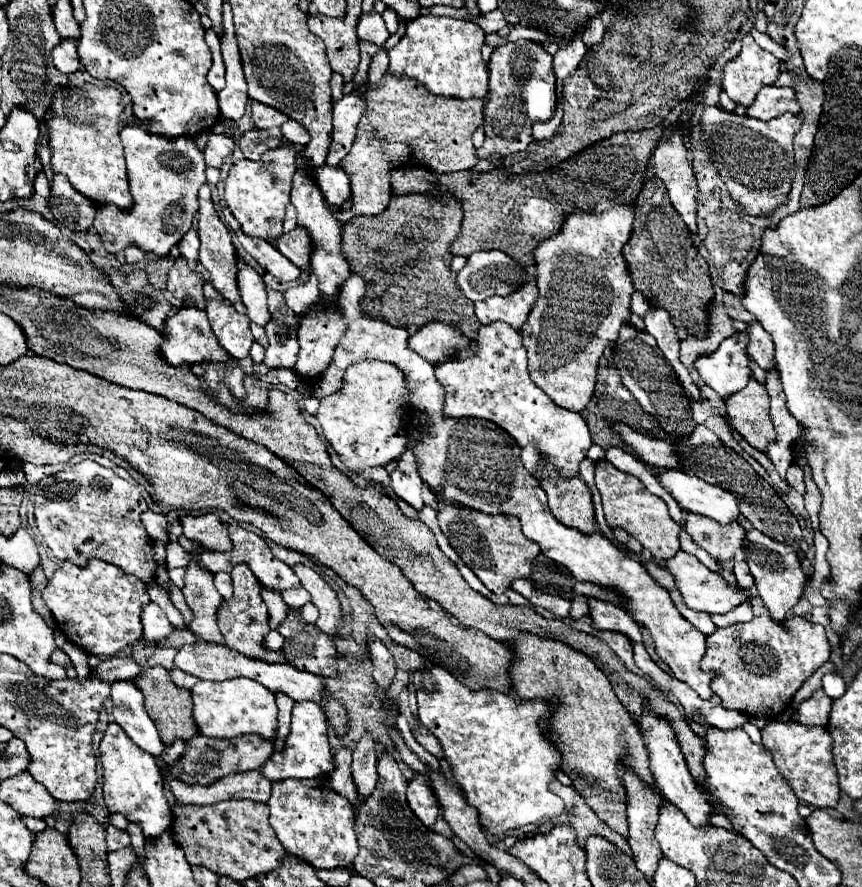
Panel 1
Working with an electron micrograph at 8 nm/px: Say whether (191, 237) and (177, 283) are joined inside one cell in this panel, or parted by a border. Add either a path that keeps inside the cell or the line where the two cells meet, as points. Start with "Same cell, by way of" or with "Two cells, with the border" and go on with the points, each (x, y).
Two cells, with the border (182, 257), (186, 259), (188, 266), (192, 270), (196, 269), (197, 261), (199, 261)

